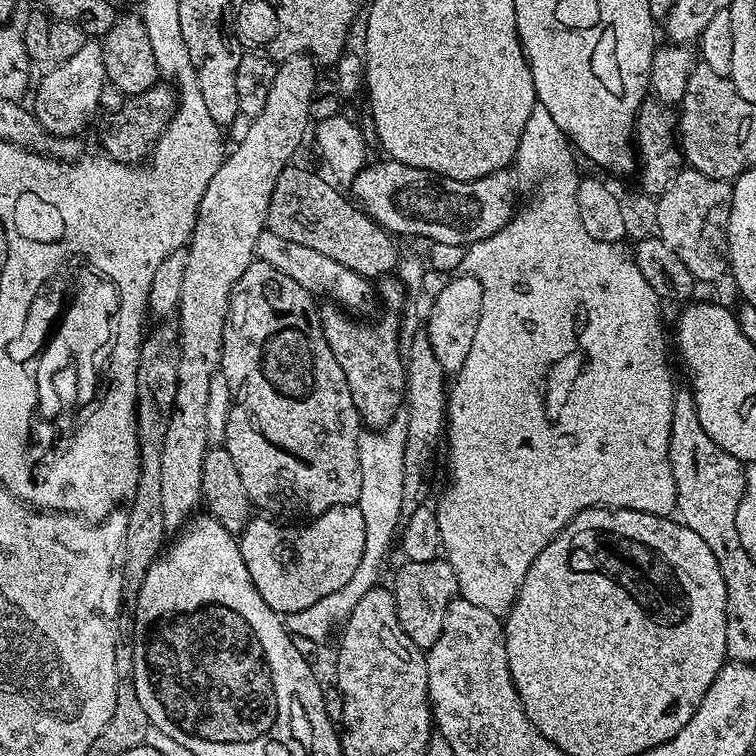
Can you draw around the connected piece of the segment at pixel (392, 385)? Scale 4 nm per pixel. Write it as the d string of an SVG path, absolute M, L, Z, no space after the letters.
M328 302L325 305L320 308L320 321L325 328L326 342L330 342L330 350L334 350L334 358L338 358L342 374L346 374L346 382L361 421L369 429L384 429L392 423L406 400L406 360L402 355L402 339L397 321L380 320L377 324L359 324L356 321L359 319L353 318L335 303Z

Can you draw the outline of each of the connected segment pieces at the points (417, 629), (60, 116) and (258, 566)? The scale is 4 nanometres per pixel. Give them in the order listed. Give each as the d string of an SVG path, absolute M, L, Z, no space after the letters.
M437 558L430 562L414 562L408 560L396 572L396 613L402 630L406 630L406 638L414 642L421 650L427 650L438 642L438 634L442 634L442 622L446 622L446 610L450 602L457 599L456 575L447 559Z
M89 40L73 57L59 61L54 67L39 84L32 111L39 124L52 136L77 137L104 96L106 77L103 47Z
M357 503L326 510L320 516L301 523L304 524L301 528L283 528L280 524L256 519L249 519L243 532L239 533L238 543L242 550L242 562L246 562L246 570L250 570L250 578L258 594L262 594L262 602L266 602L266 606L270 606L275 612L287 614L305 610L318 599L341 590L342 586L350 582L354 570L358 569L365 545L366 529L362 510Z

